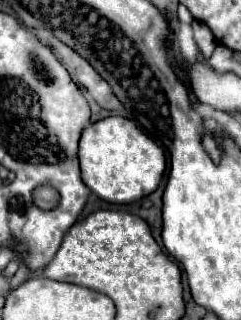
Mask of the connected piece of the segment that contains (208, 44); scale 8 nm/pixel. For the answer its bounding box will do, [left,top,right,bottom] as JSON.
[192,21,216,59]

